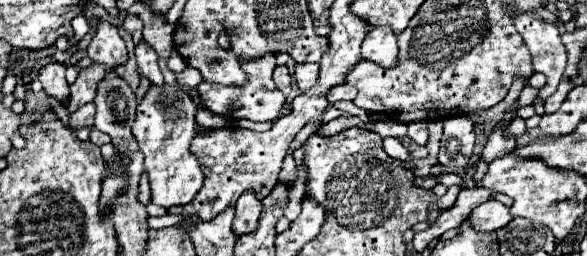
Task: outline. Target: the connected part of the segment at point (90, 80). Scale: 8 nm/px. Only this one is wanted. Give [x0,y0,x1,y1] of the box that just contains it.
[69,62,105,112]

